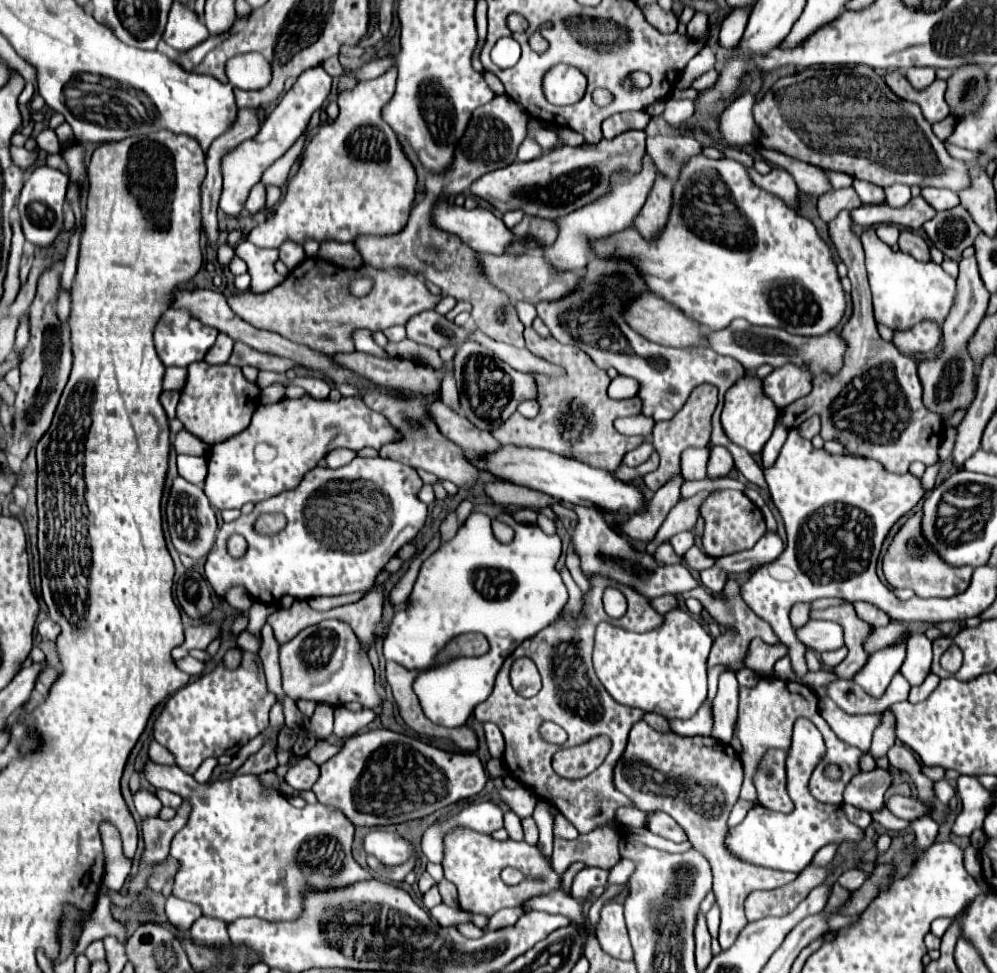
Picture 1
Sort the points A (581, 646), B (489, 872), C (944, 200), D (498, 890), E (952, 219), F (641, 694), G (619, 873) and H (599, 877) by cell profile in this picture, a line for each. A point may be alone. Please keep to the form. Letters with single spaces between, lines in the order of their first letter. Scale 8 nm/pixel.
A
B D
C
E
F
G
H

